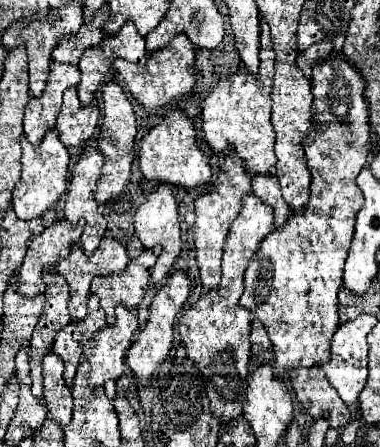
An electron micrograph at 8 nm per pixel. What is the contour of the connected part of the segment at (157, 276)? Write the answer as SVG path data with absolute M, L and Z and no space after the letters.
M159 184L147 196L147 200L137 208L137 212L135 212L135 232L137 232L137 236L139 236L139 240L143 242L145 248L151 248L155 244L163 246L163 252L159 254L159 258L157 258L153 270L151 270L151 282L159 286L167 278L167 274L171 272L173 262L181 252L181 232L179 232L177 202L175 202L175 196L173 196L173 192L171 192L171 188L167 184Z

